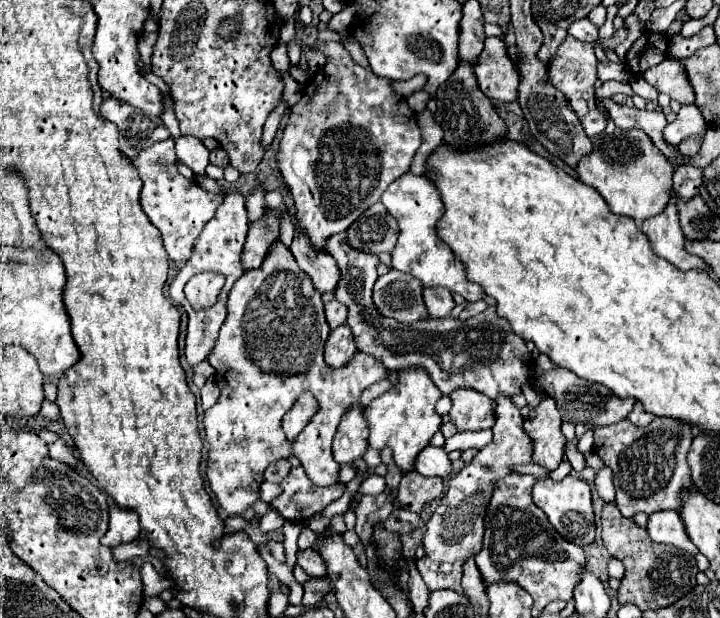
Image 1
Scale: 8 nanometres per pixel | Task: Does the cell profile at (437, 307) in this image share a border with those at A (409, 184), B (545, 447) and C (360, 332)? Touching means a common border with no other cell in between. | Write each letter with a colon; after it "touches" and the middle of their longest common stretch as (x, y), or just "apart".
A: touches (441, 286)
B: apart
C: touches (439, 317)

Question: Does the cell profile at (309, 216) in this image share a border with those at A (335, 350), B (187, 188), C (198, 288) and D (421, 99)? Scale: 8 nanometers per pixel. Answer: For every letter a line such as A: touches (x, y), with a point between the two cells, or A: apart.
A: apart
B: apart
C: apart
D: touches (410, 107)

